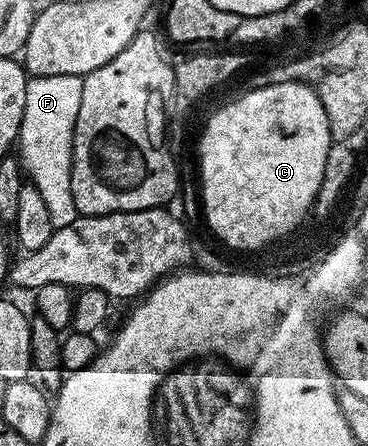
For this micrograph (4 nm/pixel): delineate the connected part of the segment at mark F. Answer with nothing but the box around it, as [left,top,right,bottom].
[17,75,83,229]

